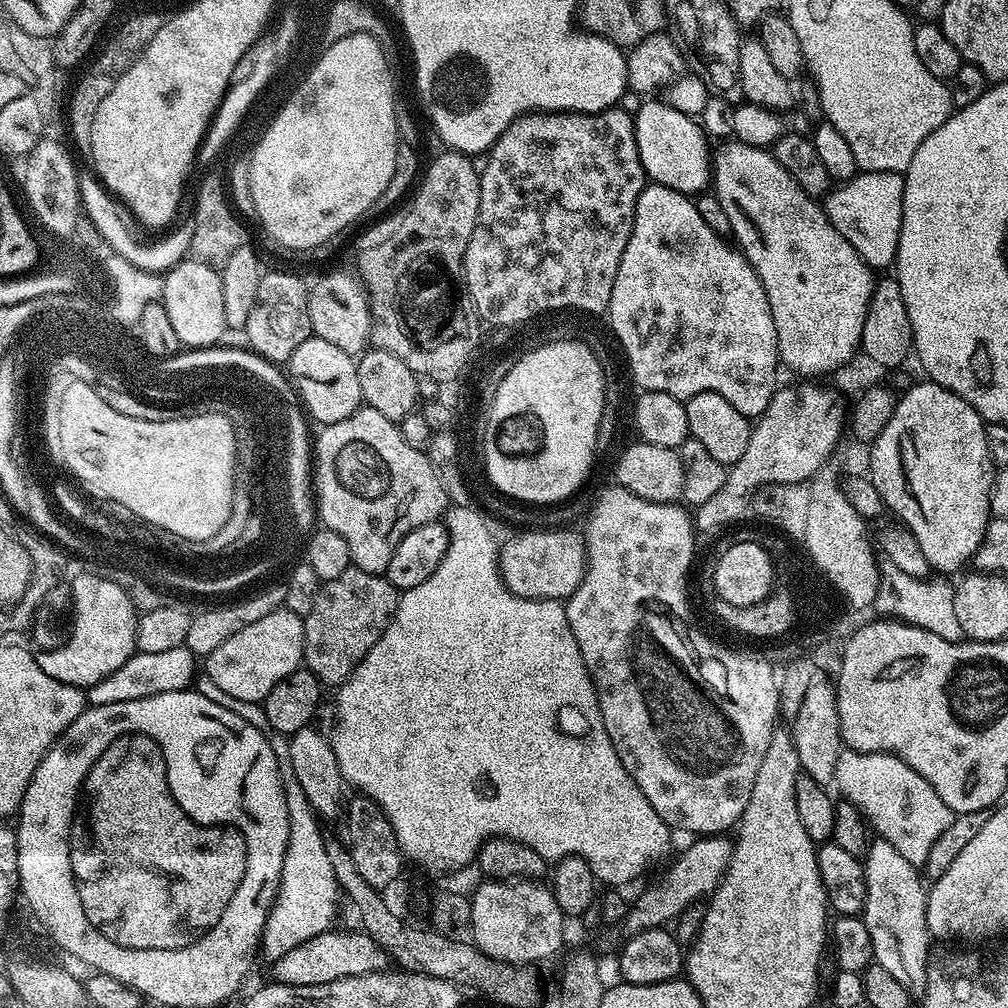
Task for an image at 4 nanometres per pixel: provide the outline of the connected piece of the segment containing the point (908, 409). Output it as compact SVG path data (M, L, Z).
M931 382L916 384L905 396L901 395L896 401L894 415L882 434L870 445L872 452L872 472L870 479L877 488L883 500L883 507L892 511L901 520L903 527L912 533L917 542L924 542L924 536L956 536L956 524L972 524L972 510L984 510L986 502L992 502L992 481L994 479L994 465L990 458L990 450L986 446L986 422L970 407L958 394L946 390L942 386Z

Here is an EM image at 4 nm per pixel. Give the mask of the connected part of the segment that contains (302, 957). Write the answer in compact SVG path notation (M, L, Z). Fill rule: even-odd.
M322 932L300 946L296 946L272 964L271 976L277 983L286 985L322 985L341 980L342 977L360 976L362 973L385 971L388 959L383 950L368 934L357 932Z

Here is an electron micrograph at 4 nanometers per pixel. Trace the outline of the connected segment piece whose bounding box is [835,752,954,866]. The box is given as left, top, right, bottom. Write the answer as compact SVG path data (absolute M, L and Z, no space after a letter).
M858 752L841 754L837 760L835 783L844 793L843 799L857 806L884 804L883 839L890 843L912 864L923 866L930 848L950 826L954 813L934 794L934 786L922 778L906 762L886 752Z

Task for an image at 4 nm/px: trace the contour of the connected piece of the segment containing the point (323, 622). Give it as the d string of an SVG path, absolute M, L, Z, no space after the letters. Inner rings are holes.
M349 566L338 574L338 578L321 583L318 598L314 598L314 606L310 614L304 616L304 658L303 663L308 671L319 678L321 685L339 686L348 679L353 670L366 658L368 651L382 638L386 626L392 621L396 612L398 589L388 581L387 575L370 574L366 570Z

